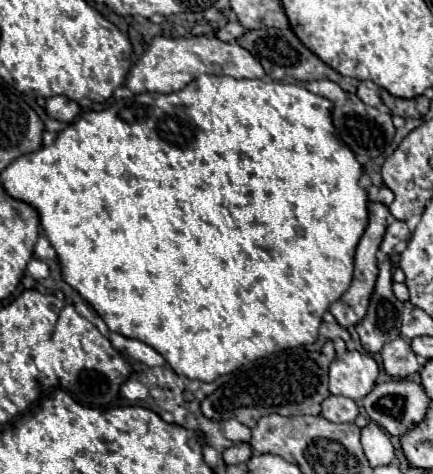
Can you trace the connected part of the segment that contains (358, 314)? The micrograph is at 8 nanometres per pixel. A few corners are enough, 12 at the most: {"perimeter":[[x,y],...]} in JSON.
{"perimeter":[[369,200],[349,290],[329,312],[345,328],[367,314],[389,210]]}

